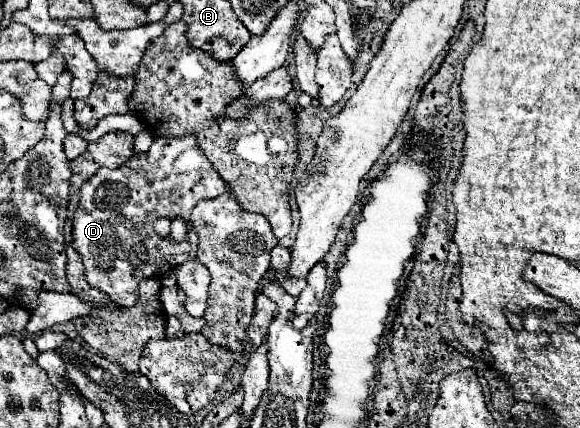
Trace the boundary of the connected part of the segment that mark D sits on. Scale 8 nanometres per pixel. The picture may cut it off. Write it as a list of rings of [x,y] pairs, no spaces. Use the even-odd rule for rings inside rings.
[[[187,134],[183,138],[155,138],[149,152],[131,156],[131,160],[127,160],[121,168],[101,168],[93,178],[83,184],[79,206],[73,216],[73,248],[85,258],[87,282],[103,294],[111,296],[111,300],[119,306],[131,308],[137,302],[139,282],[143,278],[163,276],[179,264],[193,260],[197,252],[197,234],[191,226],[189,236],[177,244],[171,238],[159,238],[153,230],[153,222],[159,216],[183,216],[185,220],[189,220],[189,214],[199,200],[215,198],[223,194],[223,190],[225,182],[221,180],[221,176],[217,176],[215,168],[209,164],[201,148],[197,148],[197,138],[193,134]]]

